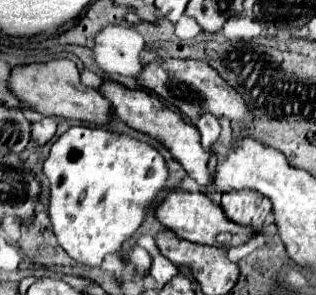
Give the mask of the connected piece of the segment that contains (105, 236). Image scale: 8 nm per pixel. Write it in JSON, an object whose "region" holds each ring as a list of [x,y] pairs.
{"region":[[[70,127],[50,149],[44,163],[50,179],[50,221],[62,249],[80,265],[100,267],[108,253],[120,251],[122,243],[142,225],[146,213],[156,205],[168,179],[166,161],[146,141],[110,133],[100,127]]]}

